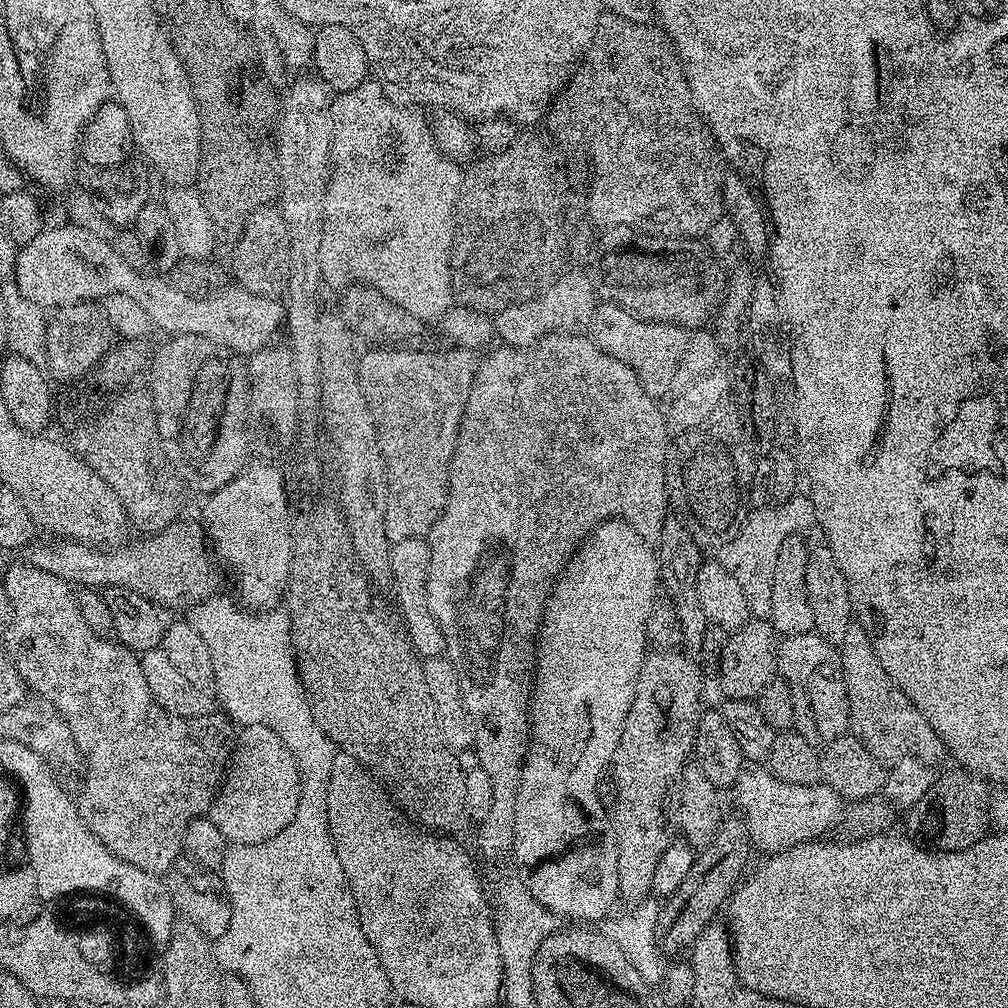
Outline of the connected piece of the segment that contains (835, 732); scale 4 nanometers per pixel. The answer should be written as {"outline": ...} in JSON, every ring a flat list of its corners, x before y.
{"outline":[[820,634,811,636,789,636,780,645,779,675,794,690,795,731,810,741,811,744,827,746,849,731,848,727,848,687,844,681,840,649,835,643,823,640]]}

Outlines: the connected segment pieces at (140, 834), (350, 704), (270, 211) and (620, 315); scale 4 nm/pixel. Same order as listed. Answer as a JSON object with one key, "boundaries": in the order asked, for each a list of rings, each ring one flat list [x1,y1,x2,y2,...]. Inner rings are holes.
{"boundaries":[[[12,566,8,570,6,591,12,599,12,621,8,631,3,633,2,636,2,640,4,640,3,651,7,653,7,659,16,669,16,672,19,673,27,687,33,693,39,694,46,702,53,704,62,716,66,718,70,730,74,734,74,740,76,745,80,747,80,753,84,756,87,768,86,787,82,792,82,797,84,796,84,804,82,800,84,823,122,862,126,862,143,872,148,872,151,876,163,877,181,859,184,852,186,830,196,820,207,817,211,813,212,803,216,801,234,755,233,721,229,720,227,715,224,714,220,714,220,716,201,714,189,718,186,716,172,716,171,713,167,712,163,705,152,695,151,687,148,685,146,674,144,673,141,657,125,648,119,642,98,638,98,634,94,634,94,630,90,630,90,626,82,618,82,610,73,589,58,578,31,566,25,566,25,568]],[[300,604,300,608,290,610,290,615,301,682,320,727,340,752,349,752,368,769,404,815,421,829,444,834,447,828,456,828,460,823,465,823,468,814,468,772,460,765,461,757,446,746,442,726,436,728,440,718,438,710,432,712,432,708,437,706,430,692,425,665,414,651,409,637,403,631,398,632,387,609,380,613,378,620,350,620,338,634,324,632,324,620,320,620,320,616,308,616,308,612,312,612,312,608,304,608,304,604]],[[279,207,259,208,250,218,250,222,246,222,246,230,240,235,240,239,235,241,233,248,236,249,232,252,232,272,236,275,235,283,239,287,245,288,254,295,264,297,280,298,285,295,286,285,290,278,291,240,290,234,287,233,287,224,283,221,283,214]],[[604,302,592,320,591,339,607,356,630,366,638,374,646,394,653,398,669,395,674,386,674,374,678,374,678,362,686,354,690,339,685,329,673,324,649,324,646,320,632,315,619,304]]]}

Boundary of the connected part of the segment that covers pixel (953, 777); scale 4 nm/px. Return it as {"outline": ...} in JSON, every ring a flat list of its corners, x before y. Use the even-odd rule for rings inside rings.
{"outline":[[959,766,953,772,941,771,930,794,922,794,922,802,907,809,909,837,937,852,961,852,978,846,994,828,992,822,993,789,989,781]]}

